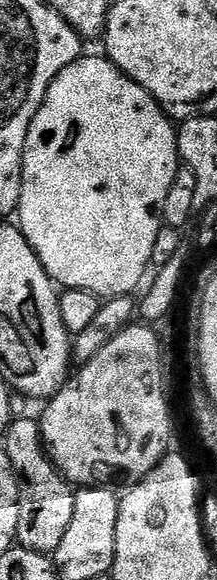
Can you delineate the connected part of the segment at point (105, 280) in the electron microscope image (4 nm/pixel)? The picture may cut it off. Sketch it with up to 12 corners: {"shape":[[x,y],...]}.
{"shape":[[108,57],[47,88],[16,221],[58,287],[144,283],[177,130]]}

